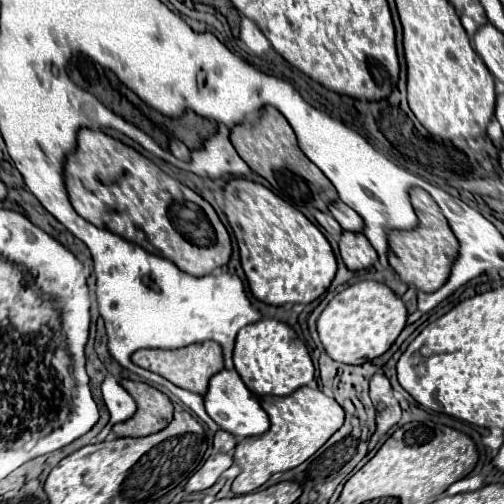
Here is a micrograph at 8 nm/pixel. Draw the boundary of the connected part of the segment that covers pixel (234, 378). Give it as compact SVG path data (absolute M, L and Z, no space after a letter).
M221 369L217 375L211 377L209 381L209 389L205 393L205 411L209 413L209 417L225 431L229 431L231 435L245 439L245 437L253 437L253 435L261 435L269 429L269 417L263 411L263 407L259 405L259 399L245 387L245 383L241 381L239 373Z

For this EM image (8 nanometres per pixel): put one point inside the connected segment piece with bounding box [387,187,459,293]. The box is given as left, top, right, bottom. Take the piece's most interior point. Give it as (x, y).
(422, 257)

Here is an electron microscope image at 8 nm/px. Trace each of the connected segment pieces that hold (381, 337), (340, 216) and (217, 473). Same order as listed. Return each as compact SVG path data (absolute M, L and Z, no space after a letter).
M359 281L337 293L317 319L319 339L333 361L359 365L383 355L399 337L407 321L403 301L383 283Z
M333 201L329 203L329 213L335 217L335 221L345 229L345 231L363 231L363 219L357 217L357 213L347 207L341 201Z
M215 453L215 455L211 455L205 461L205 465L187 481L185 491L191 493L191 491L209 489L211 485L215 485L215 481L221 477L221 473L231 467L231 463L233 463L233 459L227 453Z

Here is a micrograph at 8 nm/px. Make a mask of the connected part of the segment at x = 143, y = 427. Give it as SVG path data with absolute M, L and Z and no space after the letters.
M121 379L119 383L135 399L137 411L131 419L113 427L113 433L117 437L145 437L169 425L169 421L173 419L173 405L165 393L147 383L129 379Z

